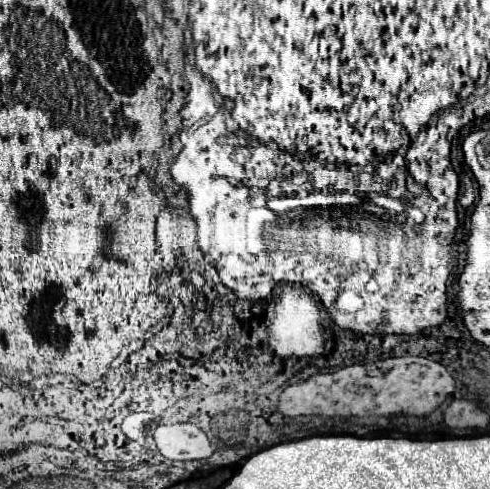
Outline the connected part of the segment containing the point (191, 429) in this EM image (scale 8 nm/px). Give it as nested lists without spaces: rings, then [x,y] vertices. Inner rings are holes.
[[[193,423],[159,425],[153,435],[159,453],[173,461],[201,461],[215,451],[207,435]]]

